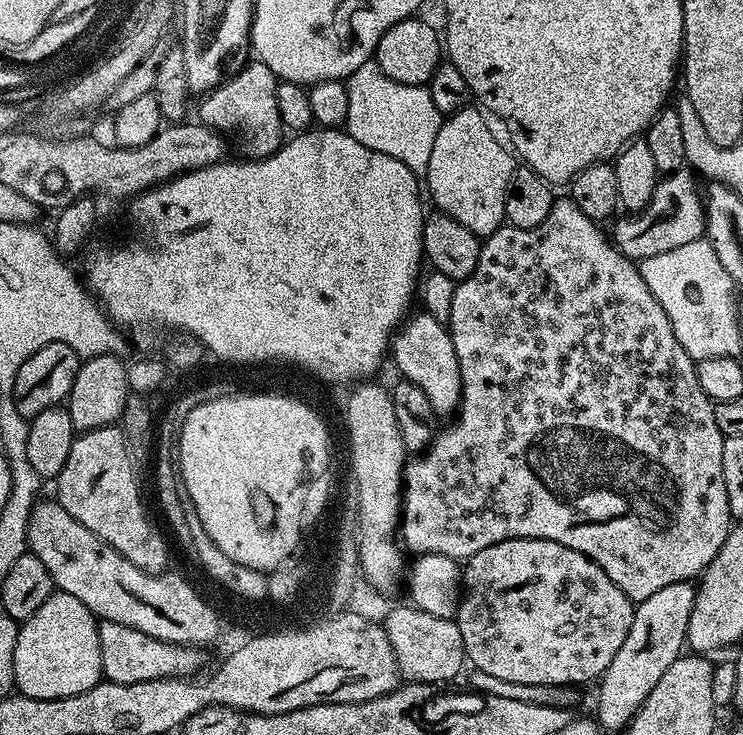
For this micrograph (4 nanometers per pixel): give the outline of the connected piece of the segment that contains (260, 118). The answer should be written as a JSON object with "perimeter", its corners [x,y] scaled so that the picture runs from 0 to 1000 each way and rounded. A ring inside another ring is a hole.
{"perimeter":[[[349,79],[341,80],[341,87],[323,93],[318,99],[297,112],[284,125],[273,127],[269,141],[268,167],[295,177],[297,181],[319,180],[326,189],[334,190],[346,214],[361,212],[373,207],[380,195],[380,170],[374,152],[374,133],[371,132],[373,103],[363,90]]]}

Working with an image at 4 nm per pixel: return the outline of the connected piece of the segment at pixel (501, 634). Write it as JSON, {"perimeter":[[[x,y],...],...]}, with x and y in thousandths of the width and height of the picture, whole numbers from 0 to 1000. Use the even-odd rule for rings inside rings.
{"perimeter":[[[692,732],[681,737],[670,737],[665,743],[654,743],[654,748],[643,748],[627,763],[622,773],[622,810],[619,827],[611,839],[616,857],[622,863],[626,894],[643,914],[653,914],[665,922],[676,922],[688,931],[729,931],[734,933],[764,933],[759,931],[786,931],[790,925],[806,927],[814,912],[826,901],[826,890],[837,884],[837,873],[843,873],[843,863],[848,863],[851,850],[852,818],[826,790],[805,771],[793,756],[778,748],[767,748],[767,743],[756,743],[744,735],[729,732]]]}

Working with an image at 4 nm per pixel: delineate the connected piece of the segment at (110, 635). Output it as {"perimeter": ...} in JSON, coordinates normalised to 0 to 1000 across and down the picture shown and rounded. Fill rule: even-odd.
{"perimeter":[[[135,849],[135,883],[140,902],[139,924],[152,925],[160,931],[175,928],[197,928],[198,925],[217,925],[225,920],[257,920],[268,916],[271,883],[252,876],[225,876],[213,868],[202,868],[202,863],[191,863],[191,857],[180,857],[175,852],[163,849]]]}

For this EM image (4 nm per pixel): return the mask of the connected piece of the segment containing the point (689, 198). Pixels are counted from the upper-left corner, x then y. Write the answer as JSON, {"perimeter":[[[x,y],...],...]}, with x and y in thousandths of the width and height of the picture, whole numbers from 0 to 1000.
{"perimeter":[[[926,229],[898,235],[884,244],[883,257],[868,283],[840,295],[821,310],[821,325],[830,340],[847,348],[852,356],[875,351],[880,346],[894,346],[911,335],[943,325],[950,316],[948,280],[943,263],[937,259],[935,235]]]}

